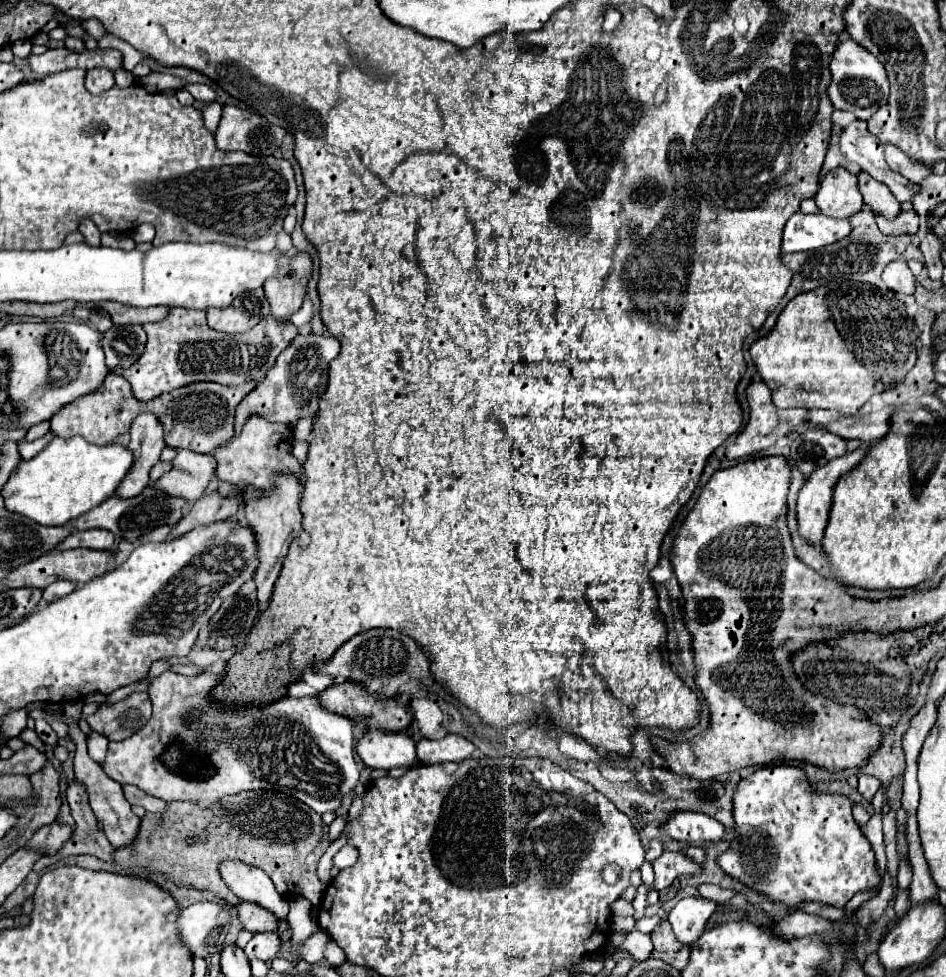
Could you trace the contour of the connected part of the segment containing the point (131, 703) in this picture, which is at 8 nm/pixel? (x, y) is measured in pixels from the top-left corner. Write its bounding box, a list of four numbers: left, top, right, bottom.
[85,693,151,741]

